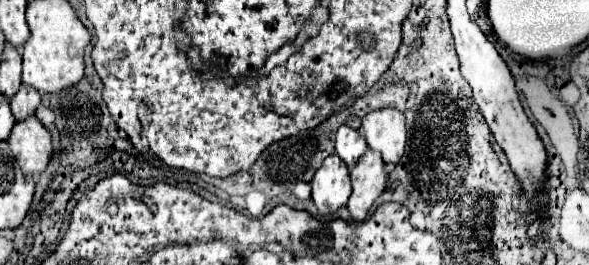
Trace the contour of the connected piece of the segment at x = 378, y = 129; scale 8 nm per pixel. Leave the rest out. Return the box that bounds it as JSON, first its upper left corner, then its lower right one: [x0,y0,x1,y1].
[363,107,407,163]

